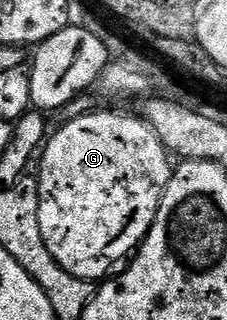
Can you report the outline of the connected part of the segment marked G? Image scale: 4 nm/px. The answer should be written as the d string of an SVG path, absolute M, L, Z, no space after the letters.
M93 111L73 121L65 120L63 122L64 126L62 126L57 133L55 130L55 132L47 138L46 144L42 149L41 175L38 180L40 187L38 223L42 227L42 239L46 243L50 255L54 255L54 259L66 271L70 271L70 275L74 275L78 279L86 279L93 283L107 278L109 274L111 274L108 272L110 272L127 253L128 256L135 254L136 250L140 248L141 241L143 241L146 234L150 231L150 227L158 215L160 204L162 203L162 195L166 191L168 180L170 180L174 172L173 162L168 162L168 160L170 160L170 154L168 150L164 148L162 139L158 139L158 135L148 126L148 122L144 120L143 116L136 115L136 117L131 117L128 113L100 112L101 111Z

